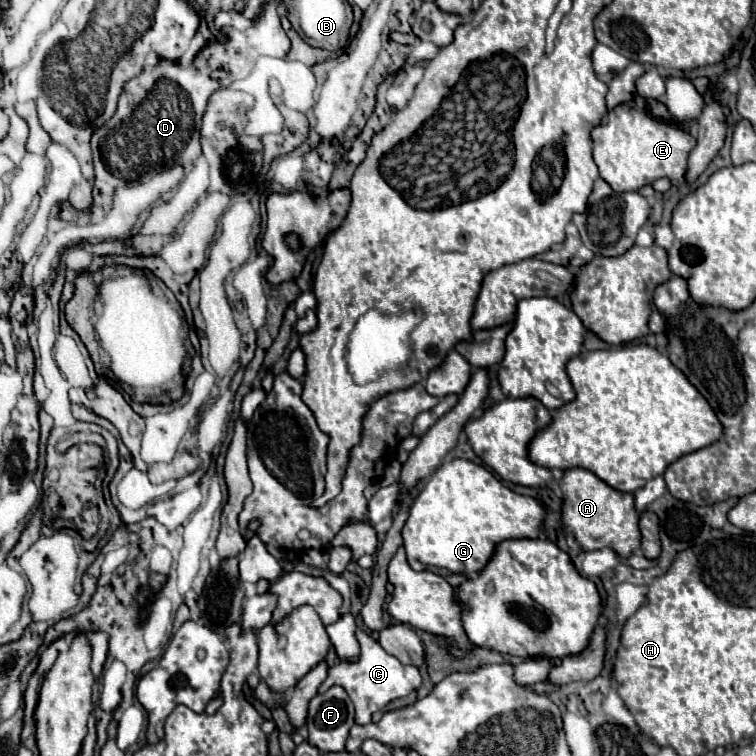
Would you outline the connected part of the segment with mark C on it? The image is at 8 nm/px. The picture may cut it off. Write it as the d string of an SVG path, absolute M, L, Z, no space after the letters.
M356 629L356 637L360 643L360 657L356 661L340 661L334 667L330 667L326 681L320 685L318 693L328 691L332 685L340 685L346 689L348 697L352 699L356 707L356 723L366 725L372 721L372 713L384 709L392 699L406 697L408 693L416 691L422 685L422 677L418 667L414 665L404 665L390 653L382 649L382 645L368 635L364 629Z

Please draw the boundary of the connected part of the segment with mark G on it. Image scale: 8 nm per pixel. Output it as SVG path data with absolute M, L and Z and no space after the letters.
M468 459L444 461L414 497L402 529L408 559L444 567L452 573L476 573L504 539L536 537L546 515L544 505L504 487L488 469Z

